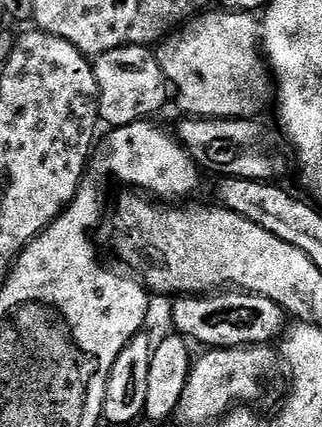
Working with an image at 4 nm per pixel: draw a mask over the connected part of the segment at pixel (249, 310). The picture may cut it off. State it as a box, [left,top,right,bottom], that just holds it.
[171,291,289,349]

